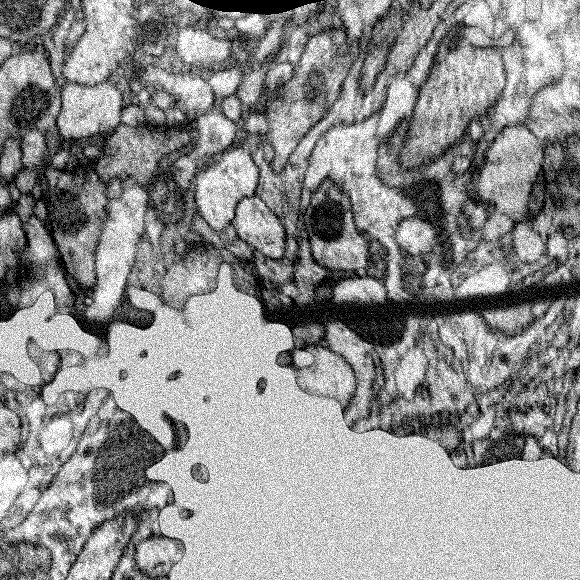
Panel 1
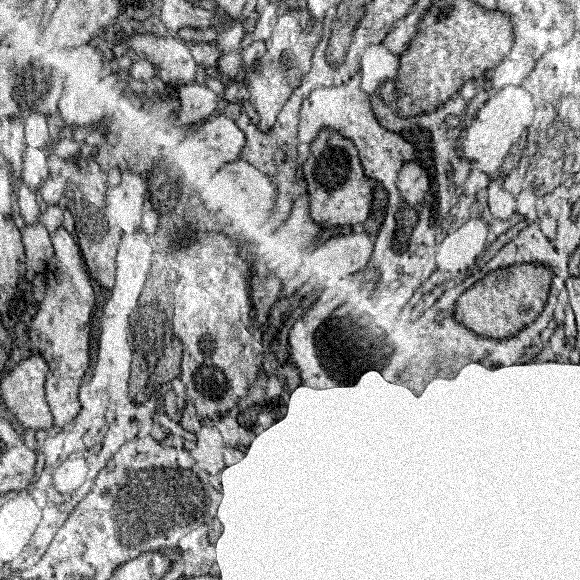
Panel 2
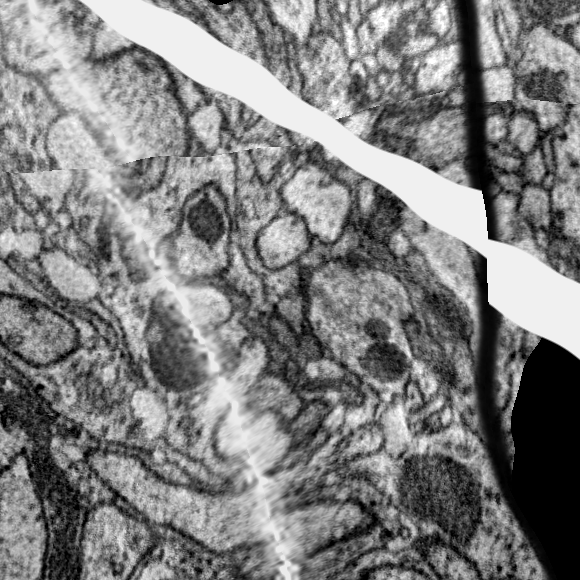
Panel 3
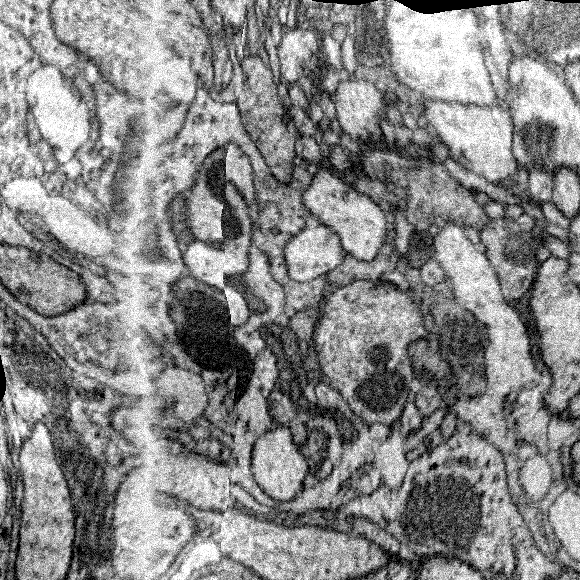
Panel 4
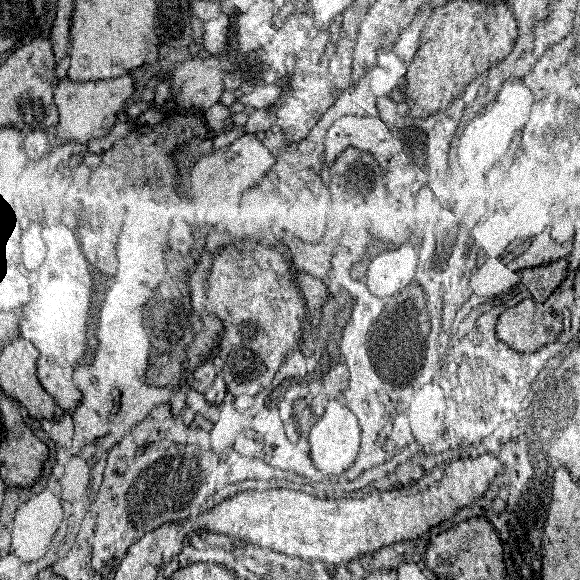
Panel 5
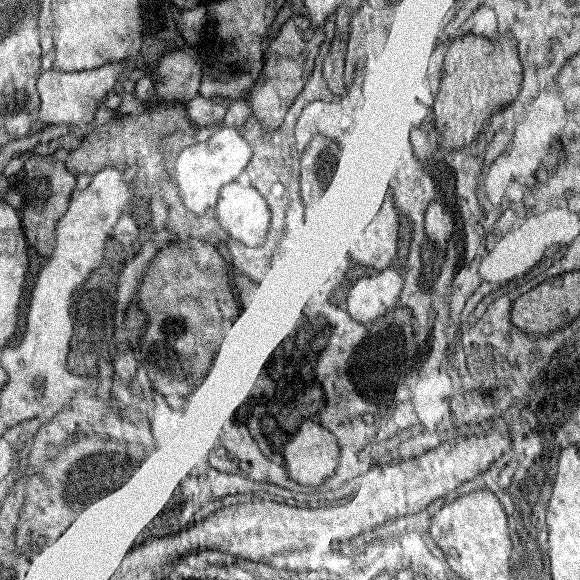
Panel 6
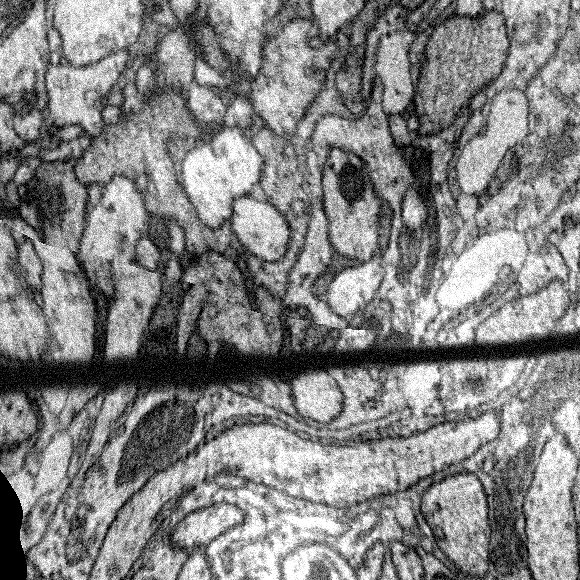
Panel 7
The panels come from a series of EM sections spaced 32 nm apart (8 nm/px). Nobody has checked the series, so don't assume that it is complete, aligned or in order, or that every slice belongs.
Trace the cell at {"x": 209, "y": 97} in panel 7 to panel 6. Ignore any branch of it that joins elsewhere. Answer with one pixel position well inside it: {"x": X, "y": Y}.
{"x": 203, "y": 113}

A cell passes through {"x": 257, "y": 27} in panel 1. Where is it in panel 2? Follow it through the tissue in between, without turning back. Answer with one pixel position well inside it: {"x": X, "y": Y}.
{"x": 232, "y": 1}

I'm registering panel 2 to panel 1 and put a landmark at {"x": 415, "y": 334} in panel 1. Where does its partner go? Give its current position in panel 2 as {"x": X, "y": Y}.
{"x": 400, "y": 367}

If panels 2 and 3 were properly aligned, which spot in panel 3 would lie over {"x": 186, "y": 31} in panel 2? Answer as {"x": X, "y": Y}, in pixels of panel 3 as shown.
{"x": 427, "y": 41}

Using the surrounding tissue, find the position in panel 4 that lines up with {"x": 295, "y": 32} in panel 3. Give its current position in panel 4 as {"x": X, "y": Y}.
{"x": 231, "y": 20}

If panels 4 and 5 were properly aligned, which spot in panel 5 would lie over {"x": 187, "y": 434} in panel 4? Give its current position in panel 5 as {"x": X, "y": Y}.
{"x": 427, "y": 461}

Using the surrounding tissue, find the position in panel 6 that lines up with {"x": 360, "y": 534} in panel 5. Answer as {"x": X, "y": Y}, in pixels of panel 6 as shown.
{"x": 363, "y": 509}

